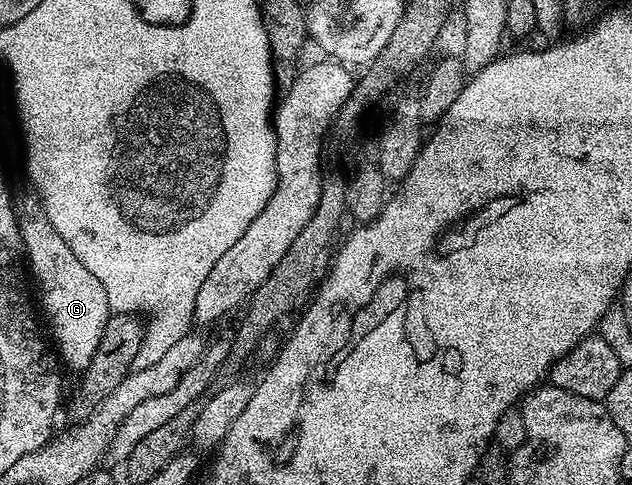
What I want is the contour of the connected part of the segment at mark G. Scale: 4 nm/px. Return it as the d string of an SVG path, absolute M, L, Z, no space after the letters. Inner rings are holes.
M31 196L24 197L21 201L19 198L18 201L20 237L24 241L26 265L35 288L36 285L40 288L38 305L50 337L52 332L51 340L59 360L65 366L68 364L70 368L82 371L90 363L90 359L94 359L94 351L98 351L102 331L110 316L106 291L102 283L98 283L98 279L94 279L94 275L86 271L86 263L78 259L78 255L70 251L70 247L66 247L60 232L54 231L52 219L46 215L39 196Z

